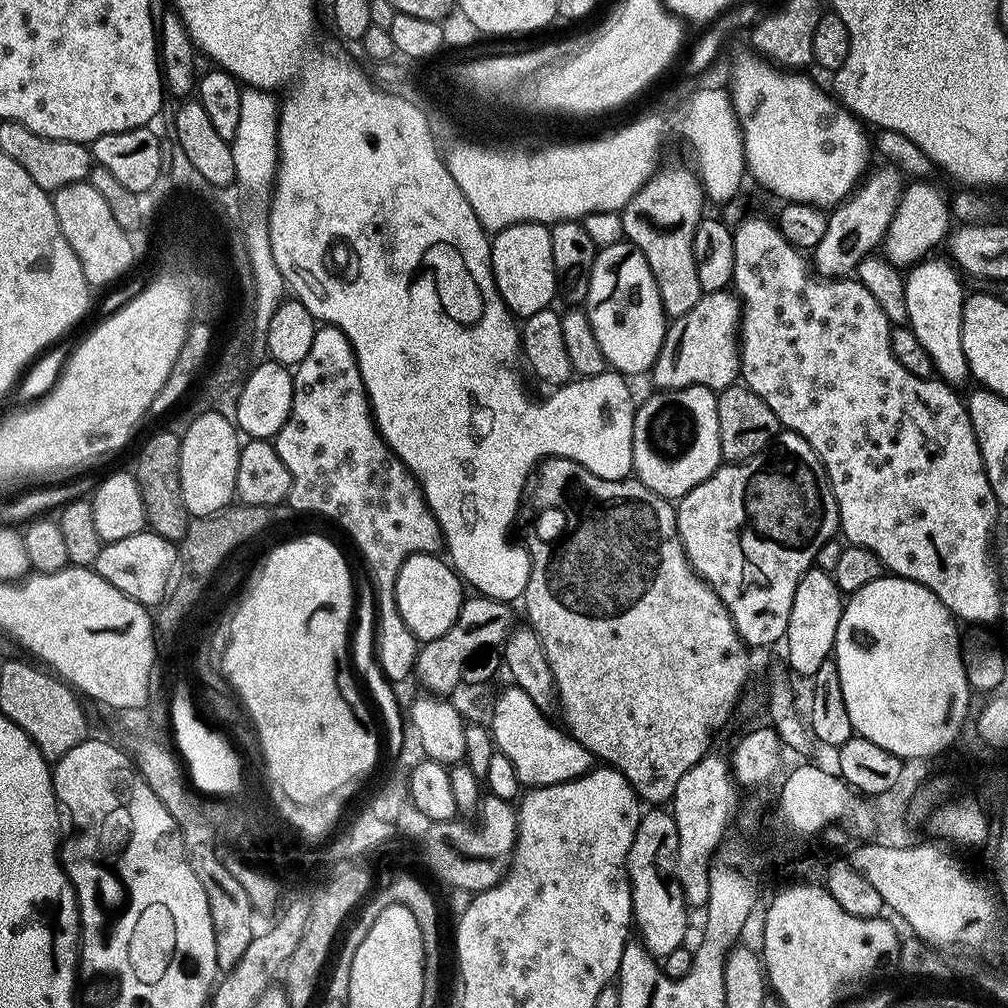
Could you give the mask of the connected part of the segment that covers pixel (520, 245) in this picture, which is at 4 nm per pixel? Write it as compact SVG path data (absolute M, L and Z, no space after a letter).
M515 224L491 237L492 277L496 289L513 317L538 314L549 307L556 296L558 273L554 266L552 233L546 224Z

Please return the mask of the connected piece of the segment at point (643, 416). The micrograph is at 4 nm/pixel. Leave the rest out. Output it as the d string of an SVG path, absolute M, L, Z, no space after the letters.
M697 384L653 393L649 400L639 401L632 418L632 472L656 495L679 498L694 490L722 463L717 393Z

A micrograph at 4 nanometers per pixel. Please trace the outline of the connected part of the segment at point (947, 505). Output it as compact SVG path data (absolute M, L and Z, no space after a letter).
M745 219L738 228L735 229L734 235L736 237L736 253L734 254L734 272L732 274L731 283L734 285L735 291L742 299L742 349L740 352L740 376L743 383L754 394L758 394L758 398L762 398L766 402L766 406L770 406L770 410L774 410L774 414L780 419L781 425L787 431L796 433L801 441L814 453L815 459L824 463L824 468L828 471L828 476L832 479L832 496L836 499L836 504L840 507L840 528L844 531L844 536L849 545L857 548L866 548L876 555L881 562L884 563L885 569L893 576L901 576L903 580L913 580L922 586L929 588L940 601L948 607L948 611L952 613L953 617L959 618L961 621L973 620L973 625L976 626L992 626L992 623L1000 616L1000 579L998 572L988 572L991 564L984 564L984 532L991 532L988 529L988 524L998 524L998 514L996 514L996 506L998 507L997 493L993 492L988 475L984 473L984 459L980 453L980 447L976 441L976 435L972 429L972 421L968 419L965 403L955 396L955 391L952 391L943 380L939 378L931 378L932 380L923 380L924 376L908 372L907 369L897 360L897 357L890 352L888 346L888 316L884 313L882 305L876 301L876 296L864 284L855 284L852 278L840 278L835 282L818 282L820 284L808 284L809 269L804 269L804 260L799 251L789 242L789 239L779 232L776 228L771 228L764 220Z

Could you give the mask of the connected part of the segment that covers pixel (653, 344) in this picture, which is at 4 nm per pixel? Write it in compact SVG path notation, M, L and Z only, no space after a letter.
M627 242L608 244L605 248L603 245L592 257L586 275L588 293L582 308L605 361L615 371L629 377L647 373L655 364L664 341L666 313L656 279L642 250Z

